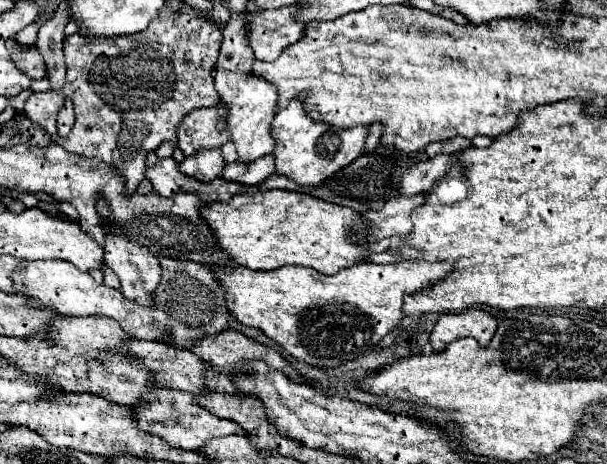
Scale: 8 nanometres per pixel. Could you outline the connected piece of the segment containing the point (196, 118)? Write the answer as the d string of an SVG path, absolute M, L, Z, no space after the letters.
M222 106L196 108L184 116L176 128L178 148L184 152L184 156L198 154L200 150L220 148L230 140L230 134L226 134L226 130L218 132L216 128L218 114L226 114L226 110L222 110Z

